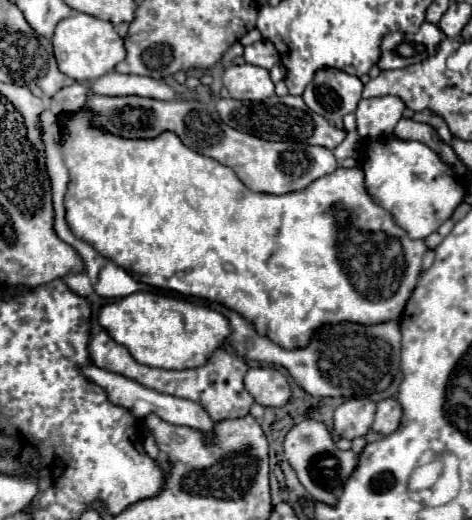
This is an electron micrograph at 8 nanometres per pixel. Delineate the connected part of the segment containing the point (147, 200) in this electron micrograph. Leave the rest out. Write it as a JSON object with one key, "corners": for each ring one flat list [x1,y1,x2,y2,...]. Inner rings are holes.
{"corners":[[77,110,75,114,63,116,61,128,63,128,63,144,61,144,63,160,65,166,69,168,69,188,65,194,65,220,71,232,79,240,91,244,101,256,113,260,119,268,125,268,139,282,145,282,159,290,171,290,185,296,197,296,197,298,221,302,223,306,241,312,247,320,253,322,259,334,271,338,283,348,291,350,291,348,305,346,311,340,313,332,323,324,337,324,343,320,351,320,359,324,379,324,399,318,405,308,405,302,409,300,417,284,421,272,421,258,427,246,423,240,411,240,403,228,393,224,391,214,369,198,363,186,363,170,359,166,349,170,337,168,333,174,327,174,311,182,305,190,273,196,273,194,259,194,249,190,231,168,187,148,185,144,181,144,175,132,161,132,161,136,155,136,153,140,125,140,121,136,113,136,111,132,105,132,105,128,101,126,95,126,93,114,89,110]]}

